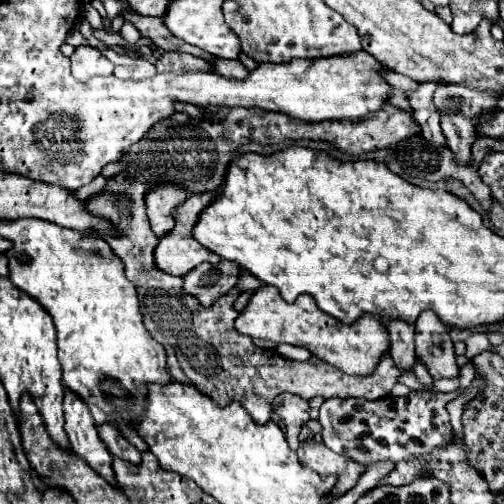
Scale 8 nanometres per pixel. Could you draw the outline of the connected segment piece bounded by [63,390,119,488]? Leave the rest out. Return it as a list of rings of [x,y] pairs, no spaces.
[[[65,390],[63,412],[65,412],[65,432],[69,436],[73,454],[85,460],[113,488],[119,488],[113,476],[113,468],[111,468],[113,456],[109,454],[105,444],[97,436],[97,428],[89,414],[89,406],[81,402],[81,398],[77,398],[73,392]]]

